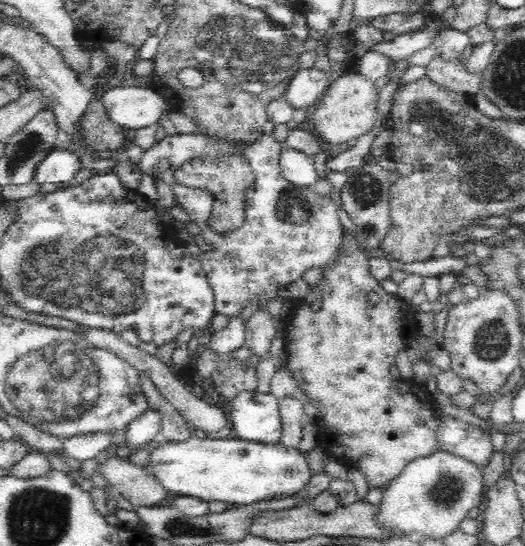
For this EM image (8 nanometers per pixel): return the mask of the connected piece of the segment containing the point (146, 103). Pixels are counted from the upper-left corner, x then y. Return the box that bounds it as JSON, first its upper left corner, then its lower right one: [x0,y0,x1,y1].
[100,86,172,130]

